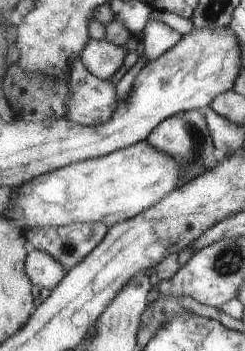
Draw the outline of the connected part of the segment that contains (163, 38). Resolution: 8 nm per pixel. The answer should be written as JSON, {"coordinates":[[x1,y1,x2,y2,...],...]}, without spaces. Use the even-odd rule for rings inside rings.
{"coordinates":[[149,19,142,31,143,55,147,61,153,61,155,58,158,58,172,45,175,45,182,36,166,24,163,24,163,22,149,21]]}

